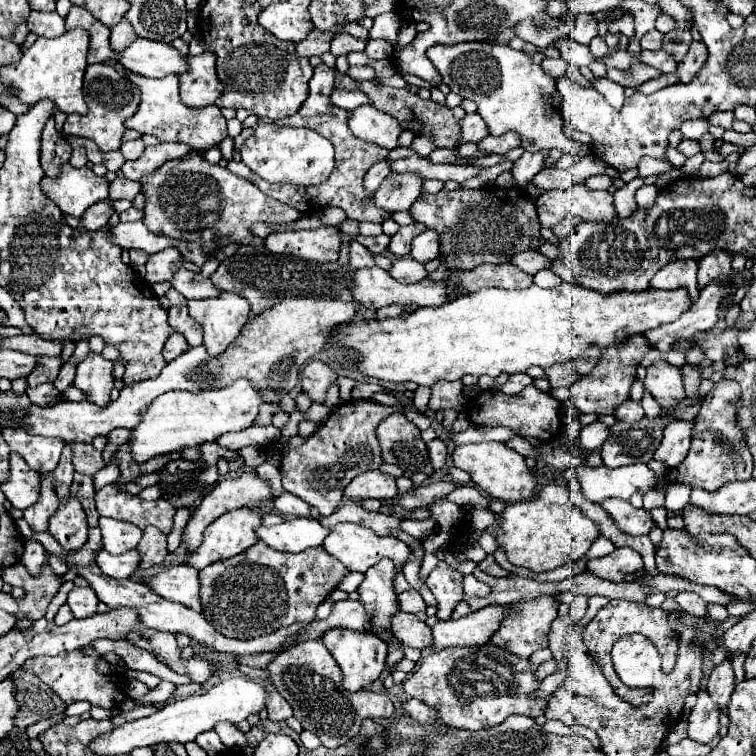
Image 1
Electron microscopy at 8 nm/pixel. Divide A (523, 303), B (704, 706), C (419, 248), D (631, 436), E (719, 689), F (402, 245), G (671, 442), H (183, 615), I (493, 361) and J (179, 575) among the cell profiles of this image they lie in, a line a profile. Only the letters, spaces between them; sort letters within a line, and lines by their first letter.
A I
B
C
D
E
F
G
H
J

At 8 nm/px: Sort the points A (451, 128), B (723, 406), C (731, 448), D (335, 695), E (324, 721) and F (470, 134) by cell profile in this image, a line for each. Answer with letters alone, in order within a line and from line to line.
A
B C
D E
F

